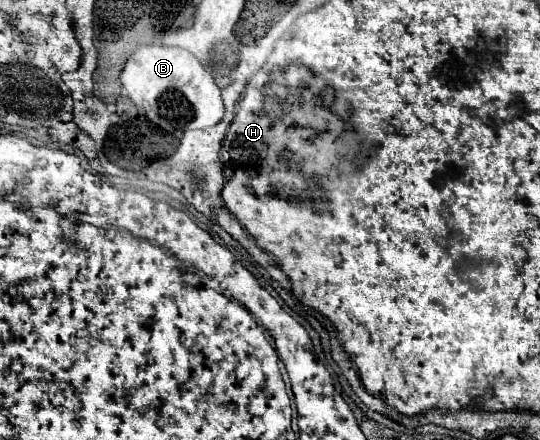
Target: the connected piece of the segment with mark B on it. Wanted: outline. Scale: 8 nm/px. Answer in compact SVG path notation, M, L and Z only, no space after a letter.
M142 45L126 61L120 75L124 93L160 129L182 135L186 129L206 129L224 117L220 87L200 61L186 49L166 45Z

